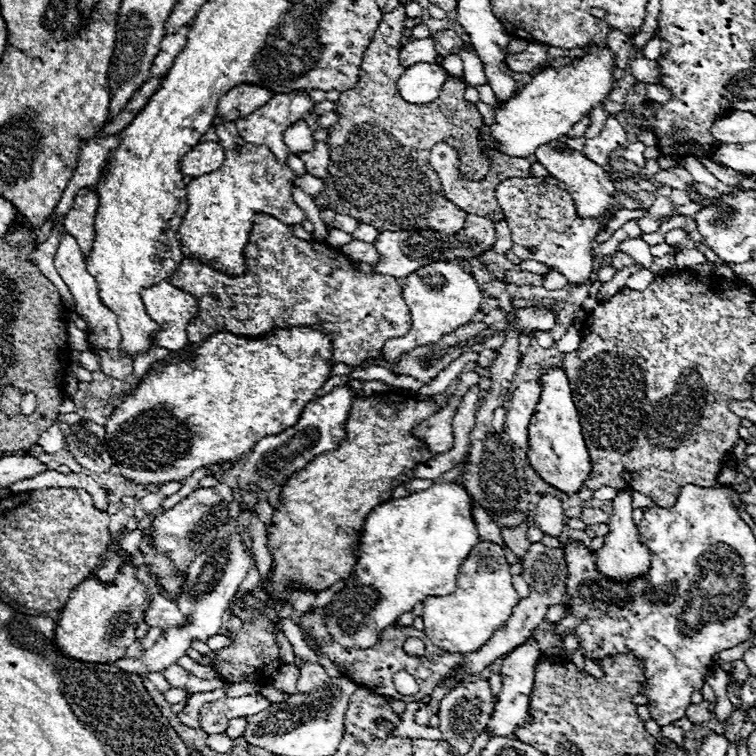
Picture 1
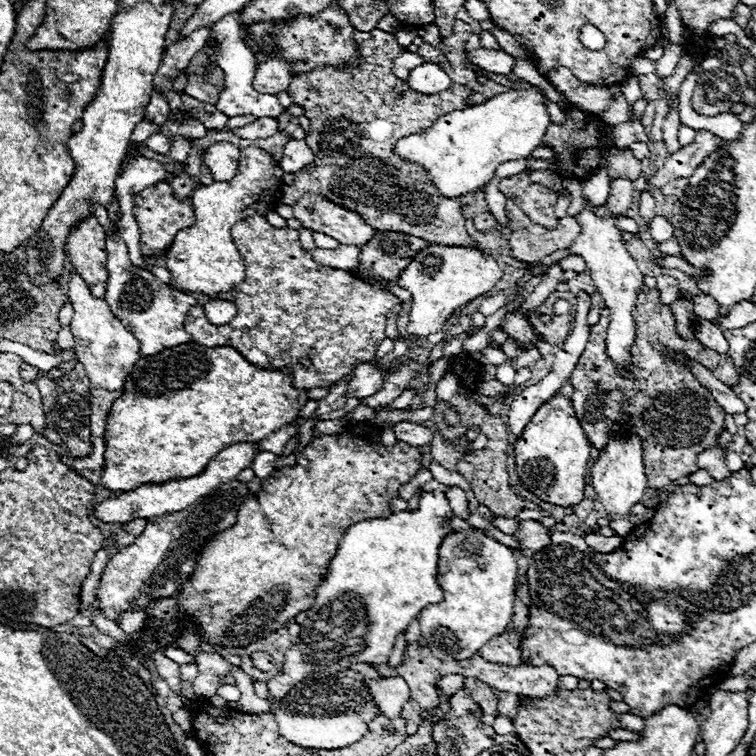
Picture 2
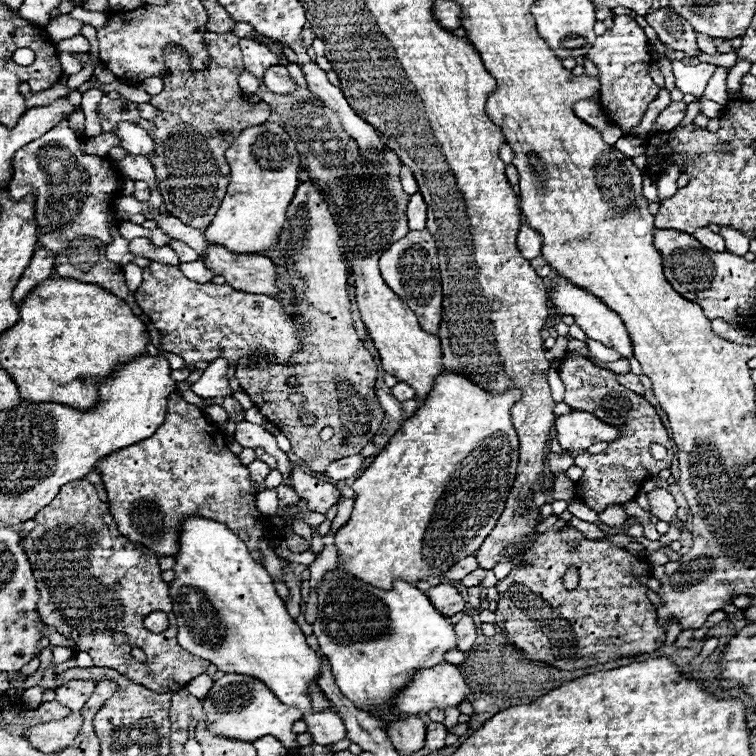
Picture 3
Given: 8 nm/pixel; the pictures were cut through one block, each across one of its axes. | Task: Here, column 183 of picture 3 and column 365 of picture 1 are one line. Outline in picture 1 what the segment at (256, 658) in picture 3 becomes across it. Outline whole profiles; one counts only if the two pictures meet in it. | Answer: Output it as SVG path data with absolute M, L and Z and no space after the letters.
M438 482L428 490L414 492L406 498L392 498L386 504L380 504L366 518L354 580L348 580L334 600L326 604L326 630L342 646L368 648L376 644L378 632L394 624L400 614L410 612L416 602L424 602L426 596L446 596L454 592L460 566L478 542L480 538L472 518L472 498L466 488L458 484Z

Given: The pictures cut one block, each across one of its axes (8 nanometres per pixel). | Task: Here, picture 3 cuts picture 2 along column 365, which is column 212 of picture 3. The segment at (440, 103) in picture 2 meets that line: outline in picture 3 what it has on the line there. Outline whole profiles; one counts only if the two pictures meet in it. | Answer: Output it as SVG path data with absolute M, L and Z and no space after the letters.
M204 32L204 42L210 52L208 72L192 72L180 48L172 48L164 58L168 60L170 72L170 76L164 78L164 92L150 98L150 104L162 110L162 114L152 120L156 130L150 132L156 144L150 162L156 170L158 190L164 196L168 212L198 230L204 230L212 222L226 194L230 166L224 152L244 128L264 124L270 116L268 104L248 104L238 86L238 76L244 72L238 40L232 32Z

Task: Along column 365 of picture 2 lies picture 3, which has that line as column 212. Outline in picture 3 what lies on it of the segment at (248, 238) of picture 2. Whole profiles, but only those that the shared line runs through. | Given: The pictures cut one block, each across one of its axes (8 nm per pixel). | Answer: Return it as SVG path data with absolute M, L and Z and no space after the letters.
M158 262L146 266L144 280L134 298L162 334L162 350L182 356L186 366L216 358L224 358L230 366L236 366L254 354L288 366L290 358L302 348L294 316L276 298L240 292L230 284L198 284L188 280L178 266Z

